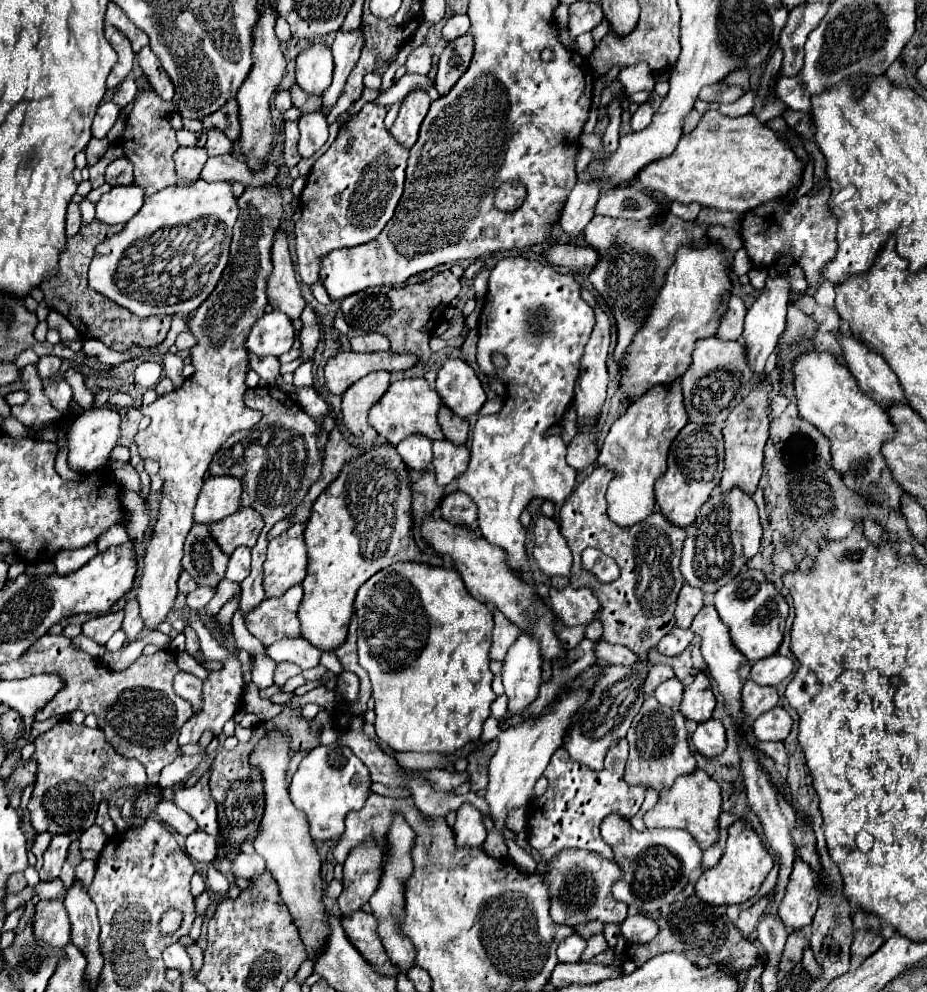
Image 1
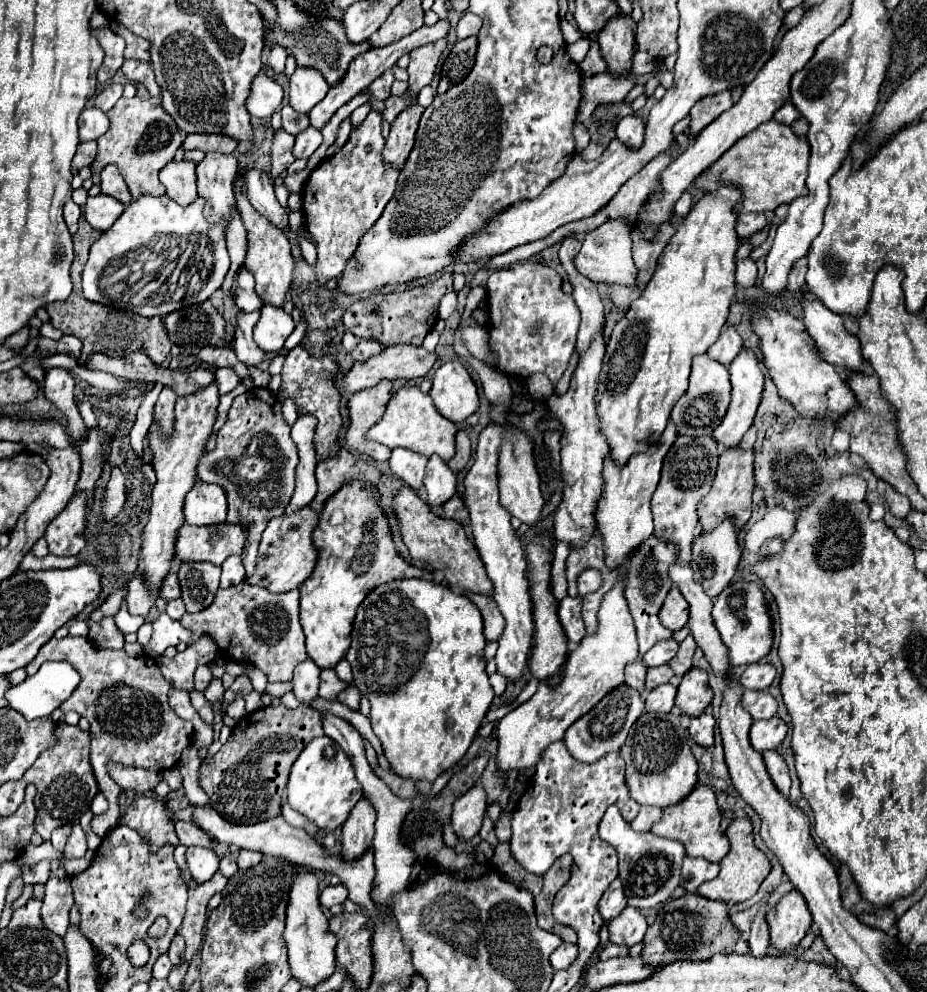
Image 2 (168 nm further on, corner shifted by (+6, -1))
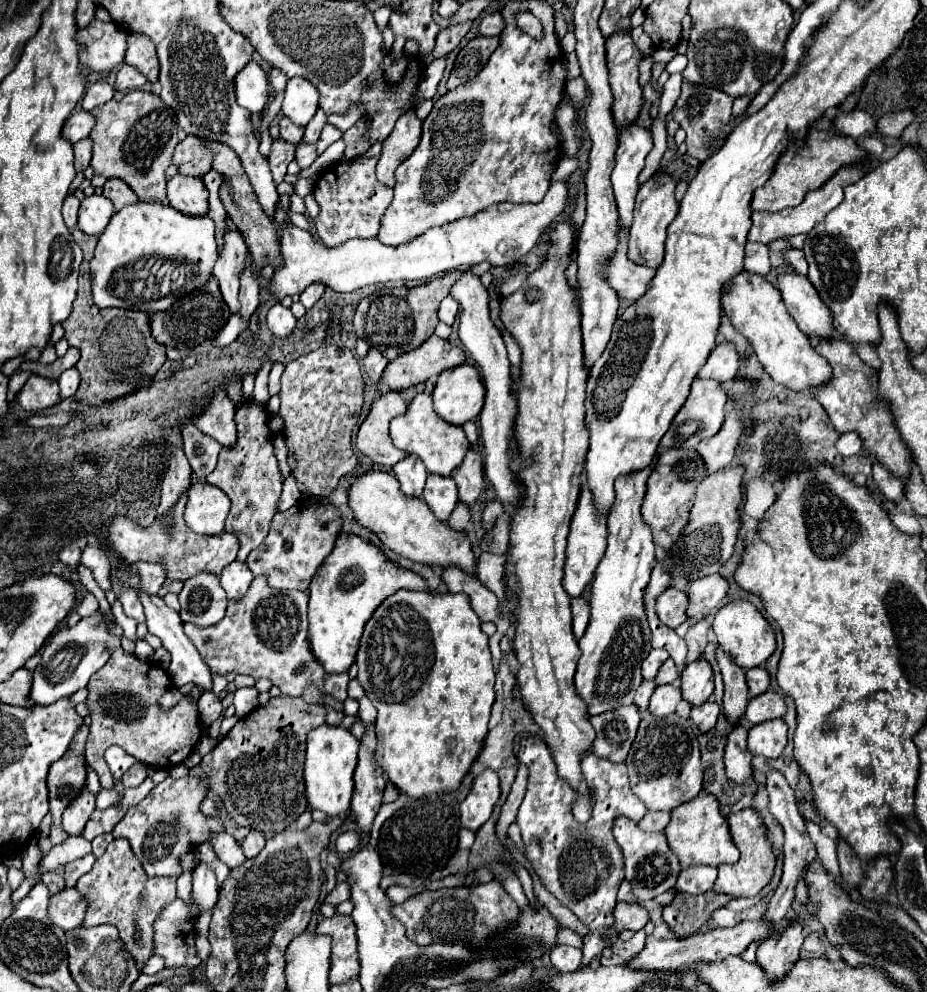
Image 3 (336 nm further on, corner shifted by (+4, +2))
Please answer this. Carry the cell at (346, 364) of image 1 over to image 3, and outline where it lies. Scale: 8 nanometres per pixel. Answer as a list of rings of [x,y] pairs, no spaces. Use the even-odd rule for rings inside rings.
[[[432,335],[420,347],[390,361],[378,381],[378,389],[382,393],[388,389],[394,389],[394,391],[408,389],[464,361],[466,361],[466,355],[460,347],[452,345],[446,339],[440,339],[438,335]]]

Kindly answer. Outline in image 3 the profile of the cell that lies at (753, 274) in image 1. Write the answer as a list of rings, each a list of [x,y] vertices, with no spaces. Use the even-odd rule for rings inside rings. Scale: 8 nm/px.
[[[788,249],[788,251],[782,253],[782,257],[784,257],[784,261],[786,261],[796,273],[806,275],[806,271],[808,271],[808,263],[806,263],[804,253],[802,253],[800,249]]]

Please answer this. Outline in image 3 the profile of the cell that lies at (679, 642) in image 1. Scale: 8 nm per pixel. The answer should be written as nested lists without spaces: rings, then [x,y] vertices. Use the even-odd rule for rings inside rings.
[[[652,649],[650,655],[642,661],[642,677],[644,677],[644,679],[654,679],[658,667],[660,667],[668,657],[670,657],[668,651],[664,651],[664,649]]]

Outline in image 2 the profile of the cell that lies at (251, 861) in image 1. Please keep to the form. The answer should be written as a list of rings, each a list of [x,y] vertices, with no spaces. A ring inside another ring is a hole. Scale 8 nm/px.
[[[240,850],[240,854],[238,854],[238,866],[240,866],[240,870],[252,868],[252,866],[256,866],[260,860],[262,860],[262,854],[258,854],[258,852]]]

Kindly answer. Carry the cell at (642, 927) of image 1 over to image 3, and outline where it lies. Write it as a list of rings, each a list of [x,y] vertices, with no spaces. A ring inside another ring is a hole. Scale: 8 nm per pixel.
[[[616,903],[614,909],[614,927],[616,931],[640,931],[648,923],[648,911],[638,903]]]

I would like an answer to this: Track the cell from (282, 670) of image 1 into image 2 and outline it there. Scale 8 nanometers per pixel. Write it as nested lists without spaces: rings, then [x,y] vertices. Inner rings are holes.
[[[244,580],[238,586],[218,590],[212,606],[198,614],[184,614],[180,622],[184,628],[192,630],[190,644],[200,636],[208,636],[216,642],[224,660],[230,658],[234,662],[252,664],[268,676],[268,682],[290,682],[298,662],[308,658],[298,620],[298,598],[298,590],[274,594]]]

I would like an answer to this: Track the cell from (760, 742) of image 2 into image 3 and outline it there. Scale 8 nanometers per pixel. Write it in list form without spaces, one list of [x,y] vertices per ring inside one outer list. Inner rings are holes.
[[[772,719],[754,725],[748,731],[748,751],[766,759],[776,759],[786,747],[786,723],[784,719]]]

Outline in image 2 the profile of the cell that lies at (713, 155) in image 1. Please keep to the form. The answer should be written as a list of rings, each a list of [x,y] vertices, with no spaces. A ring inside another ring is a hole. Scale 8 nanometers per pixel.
[[[776,120],[760,124],[748,136],[738,140],[718,162],[714,162],[694,186],[704,190],[714,190],[720,182],[736,182],[744,192],[744,202],[738,212],[774,212],[780,204],[790,204],[794,198],[806,196],[806,174],[810,160],[810,144],[806,136],[796,136],[790,126]]]

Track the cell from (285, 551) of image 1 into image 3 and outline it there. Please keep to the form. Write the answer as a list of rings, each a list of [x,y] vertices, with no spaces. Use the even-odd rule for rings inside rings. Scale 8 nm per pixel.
[[[316,497],[300,499],[294,507],[276,513],[268,537],[256,551],[248,555],[246,563],[256,577],[266,575],[268,585],[272,589],[306,591],[316,569],[332,551],[340,529],[342,529],[342,517],[338,509],[330,505],[328,499],[316,499]]]

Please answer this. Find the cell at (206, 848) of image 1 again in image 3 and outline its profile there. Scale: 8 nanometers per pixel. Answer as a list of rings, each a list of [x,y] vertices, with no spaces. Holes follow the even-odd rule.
[[[198,863],[192,871],[192,897],[198,903],[200,911],[208,911],[216,905],[218,899],[218,883],[212,867],[208,863]]]

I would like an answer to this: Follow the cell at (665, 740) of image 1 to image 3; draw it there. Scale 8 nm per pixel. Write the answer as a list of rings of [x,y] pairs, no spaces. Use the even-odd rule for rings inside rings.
[[[644,713],[626,765],[632,791],[650,811],[672,811],[702,791],[704,769],[700,763],[696,727],[690,719],[684,719],[676,713],[664,719]]]

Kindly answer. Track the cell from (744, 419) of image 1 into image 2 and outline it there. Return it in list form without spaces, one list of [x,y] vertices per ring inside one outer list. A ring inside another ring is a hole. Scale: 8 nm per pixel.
[[[728,448],[722,452],[718,460],[718,472],[712,484],[712,490],[700,500],[698,504],[698,522],[702,526],[702,532],[714,530],[724,520],[732,520],[736,530],[742,530],[744,524],[750,518],[750,506],[752,506],[752,490],[754,490],[754,472],[752,472],[754,452],[752,450],[740,450],[740,448]]]

